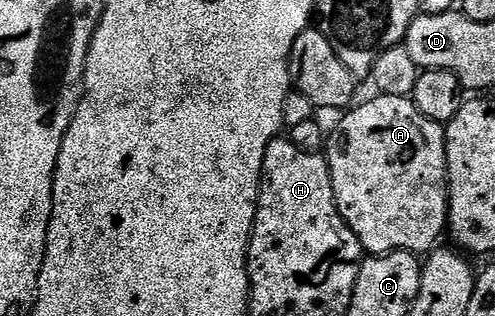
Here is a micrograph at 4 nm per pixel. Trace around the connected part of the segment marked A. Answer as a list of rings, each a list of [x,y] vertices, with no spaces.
[[[374,94],[371,100],[360,104],[351,107],[338,128],[331,127],[326,137],[324,155],[330,167],[334,205],[362,243],[363,253],[375,256],[385,252],[429,253],[448,228],[445,127],[420,114],[408,96]]]

